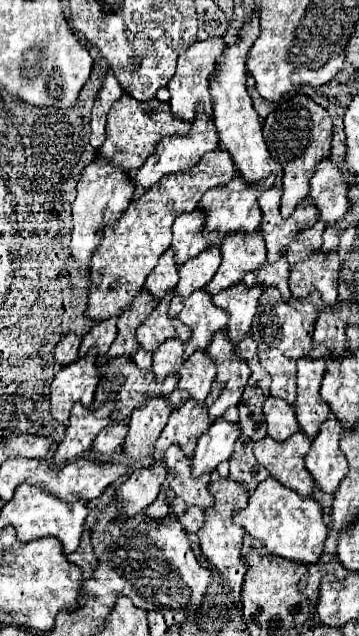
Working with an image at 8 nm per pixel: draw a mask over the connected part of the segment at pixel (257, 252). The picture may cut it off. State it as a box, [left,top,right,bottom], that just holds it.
[206,231,266,295]

